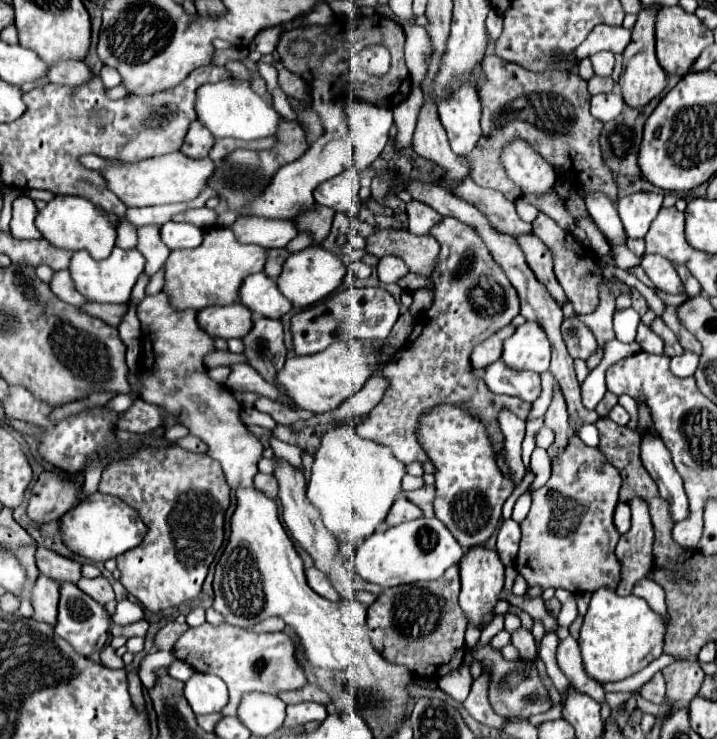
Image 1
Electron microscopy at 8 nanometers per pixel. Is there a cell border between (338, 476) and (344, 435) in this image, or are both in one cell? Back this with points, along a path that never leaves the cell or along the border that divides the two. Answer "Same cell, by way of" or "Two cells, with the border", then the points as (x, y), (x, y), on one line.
Same cell, by way of (338, 448)

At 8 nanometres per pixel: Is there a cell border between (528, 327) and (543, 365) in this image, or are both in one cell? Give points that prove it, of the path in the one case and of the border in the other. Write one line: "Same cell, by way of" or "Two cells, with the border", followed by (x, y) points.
Same cell, by way of (533, 338), (538, 365)

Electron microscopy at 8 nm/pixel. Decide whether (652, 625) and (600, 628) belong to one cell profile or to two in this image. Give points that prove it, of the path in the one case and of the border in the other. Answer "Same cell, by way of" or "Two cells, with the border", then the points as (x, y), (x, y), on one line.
Same cell, by way of (611, 631)

